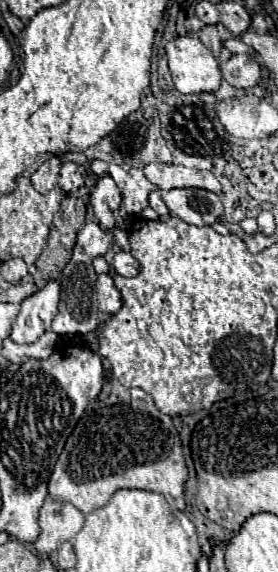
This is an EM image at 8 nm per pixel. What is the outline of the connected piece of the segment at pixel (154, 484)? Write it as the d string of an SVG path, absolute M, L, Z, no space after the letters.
M140 389L132 391L134 395L128 405L116 404L114 409L102 407L102 409L84 410L80 421L69 435L68 443L65 443L66 447L64 446L62 455L58 457L54 473L48 481L48 495L52 499L68 501L74 507L78 507L82 513L90 513L94 509L104 507L118 489L144 489L144 491L162 493L166 501L180 511L186 509L184 483L188 479L188 467L184 461L182 441L174 427L174 421L154 405L150 395L146 395Z

